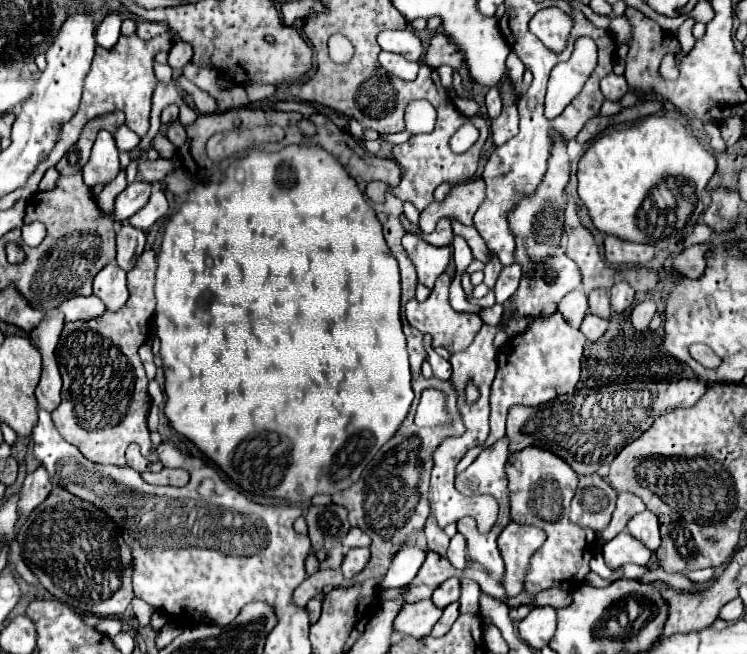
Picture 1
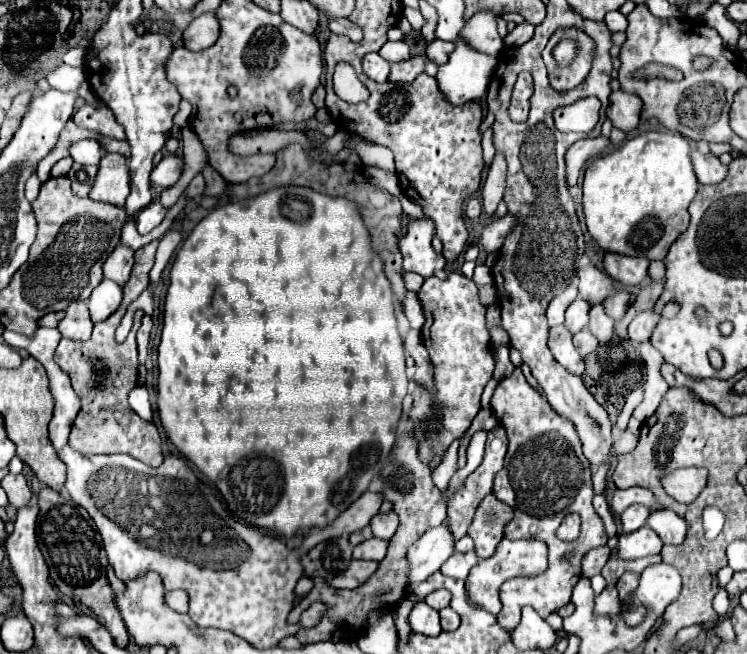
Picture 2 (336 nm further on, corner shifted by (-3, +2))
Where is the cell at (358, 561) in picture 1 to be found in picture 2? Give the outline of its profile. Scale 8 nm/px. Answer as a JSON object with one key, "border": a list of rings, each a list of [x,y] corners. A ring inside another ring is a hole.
{"border":[[[367,539],[363,543],[359,543],[355,549],[353,549],[353,559],[365,559],[365,561],[383,561],[387,553],[387,541],[383,539]]]}

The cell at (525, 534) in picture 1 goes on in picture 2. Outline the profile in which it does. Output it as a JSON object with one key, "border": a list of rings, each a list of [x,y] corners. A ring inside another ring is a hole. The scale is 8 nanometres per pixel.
{"border":[[[503,537],[501,543],[497,545],[495,555],[491,559],[479,561],[471,569],[471,573],[469,573],[467,581],[465,581],[465,589],[467,589],[469,599],[475,605],[479,605],[479,607],[483,607],[483,609],[487,609],[487,611],[497,615],[501,611],[499,587],[507,579],[521,577],[521,575],[539,575],[545,569],[547,569],[547,545],[543,541],[539,541],[539,539],[515,539],[515,541],[511,541],[511,539]]]}

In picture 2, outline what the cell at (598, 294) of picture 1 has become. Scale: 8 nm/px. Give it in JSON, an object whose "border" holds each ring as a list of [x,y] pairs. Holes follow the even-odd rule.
{"border":[[[601,303],[593,305],[589,311],[589,329],[601,343],[607,343],[613,335],[613,319],[605,313],[605,307]]]}

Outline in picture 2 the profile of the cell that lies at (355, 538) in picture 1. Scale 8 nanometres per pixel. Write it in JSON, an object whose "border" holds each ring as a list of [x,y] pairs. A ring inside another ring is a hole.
{"border":[[[391,511],[391,513],[379,513],[379,515],[375,515],[375,517],[371,519],[369,527],[371,527],[371,531],[373,531],[373,537],[379,537],[379,539],[389,541],[389,539],[393,537],[395,529],[397,529],[397,523],[399,523],[399,519],[397,519],[397,515]]]}

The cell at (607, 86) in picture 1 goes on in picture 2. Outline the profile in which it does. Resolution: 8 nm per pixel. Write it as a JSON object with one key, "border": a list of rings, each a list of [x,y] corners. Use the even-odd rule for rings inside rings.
{"border":[[[623,89],[613,91],[609,95],[609,107],[607,117],[611,119],[613,127],[629,133],[639,125],[639,111],[641,111],[641,99],[635,93],[627,93]]]}

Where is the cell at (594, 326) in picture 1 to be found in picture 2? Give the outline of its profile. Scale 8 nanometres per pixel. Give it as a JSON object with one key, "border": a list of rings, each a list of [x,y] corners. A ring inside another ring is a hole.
{"border":[[[583,329],[579,333],[573,335],[573,345],[579,349],[579,353],[585,357],[589,353],[593,353],[599,347],[599,341],[595,339],[595,335],[591,335],[591,331]]]}

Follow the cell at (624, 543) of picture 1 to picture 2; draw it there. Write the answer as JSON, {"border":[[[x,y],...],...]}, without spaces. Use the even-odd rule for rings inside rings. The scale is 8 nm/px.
{"border":[[[643,525],[641,529],[637,529],[633,533],[621,533],[621,535],[617,535],[617,539],[619,539],[617,555],[619,555],[619,559],[625,559],[625,561],[657,555],[663,547],[659,535],[647,525]]]}

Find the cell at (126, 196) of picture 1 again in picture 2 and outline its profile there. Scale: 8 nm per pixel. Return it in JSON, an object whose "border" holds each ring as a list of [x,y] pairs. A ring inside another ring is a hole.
{"border":[[[165,155],[161,163],[155,165],[151,171],[151,185],[159,191],[169,189],[177,183],[181,171],[183,171],[183,159],[179,159],[177,155]]]}

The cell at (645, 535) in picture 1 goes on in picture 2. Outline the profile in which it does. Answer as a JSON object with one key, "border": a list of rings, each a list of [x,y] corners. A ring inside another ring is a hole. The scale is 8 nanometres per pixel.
{"border":[[[669,509],[653,511],[647,519],[647,525],[661,537],[667,545],[681,545],[687,533],[687,521],[683,521],[677,513]]]}

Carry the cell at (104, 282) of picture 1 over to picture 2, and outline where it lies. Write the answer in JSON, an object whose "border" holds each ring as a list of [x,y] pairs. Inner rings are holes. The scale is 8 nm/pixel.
{"border":[[[103,279],[103,283],[99,283],[99,287],[91,293],[89,299],[89,311],[93,323],[105,321],[121,305],[121,301],[123,301],[123,289],[115,281]]]}

